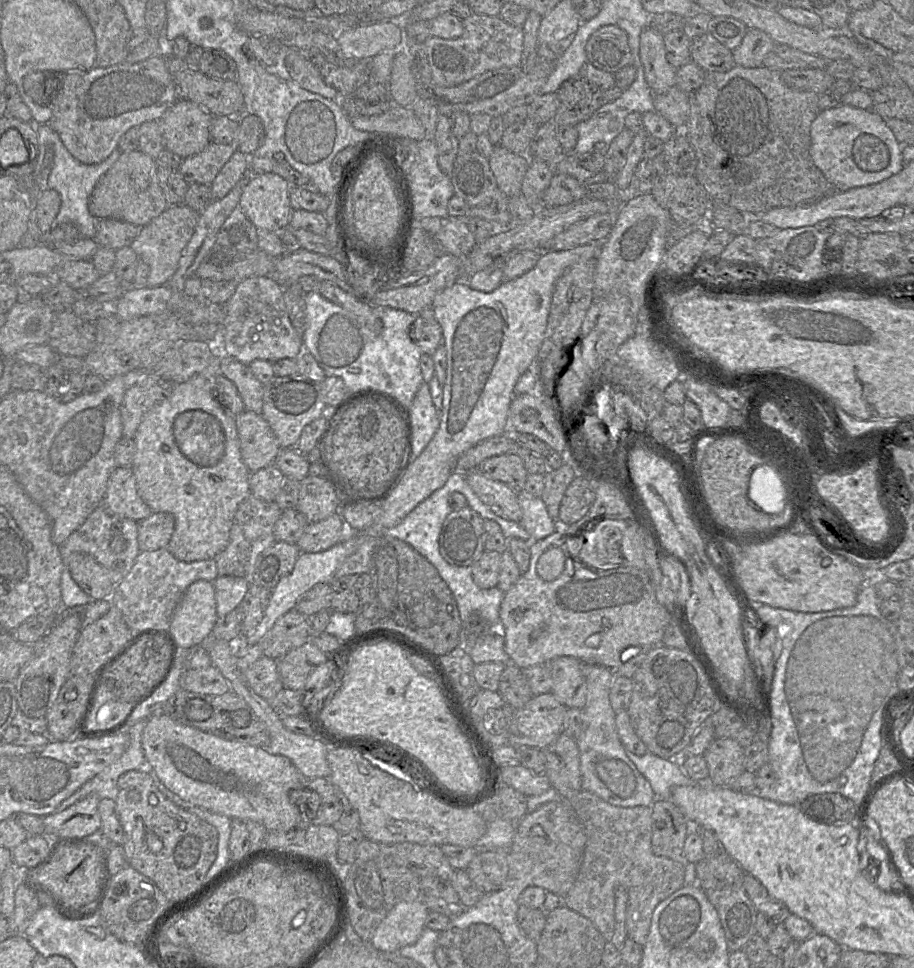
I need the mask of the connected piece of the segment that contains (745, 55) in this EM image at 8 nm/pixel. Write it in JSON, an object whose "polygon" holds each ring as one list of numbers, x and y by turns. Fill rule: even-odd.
{"polygon":[[748,29,741,44,732,51,734,63,745,68,763,66,763,59,774,45,773,40,764,32]]}

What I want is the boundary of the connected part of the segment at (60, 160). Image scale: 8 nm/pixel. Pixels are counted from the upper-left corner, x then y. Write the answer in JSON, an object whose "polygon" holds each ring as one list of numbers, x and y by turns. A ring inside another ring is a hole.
{"polygon":[[49,124,36,125,38,140,38,155,36,157,36,166,31,173,32,178,37,180,42,168,47,146,53,150,52,168,49,177,45,183,45,188,55,190,61,197,61,206,59,212,52,224,52,228,64,223,74,224,82,238,94,239,97,224,100,219,92,216,88,209,88,200,99,180,116,163,122,152,117,148,107,159,98,164,87,165,76,160,65,148,59,135]]}

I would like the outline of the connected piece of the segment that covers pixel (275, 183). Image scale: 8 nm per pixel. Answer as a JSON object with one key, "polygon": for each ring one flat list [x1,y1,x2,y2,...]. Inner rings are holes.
{"polygon":[[275,173,253,175,244,187,239,208,257,229,279,232,289,228,291,185]]}

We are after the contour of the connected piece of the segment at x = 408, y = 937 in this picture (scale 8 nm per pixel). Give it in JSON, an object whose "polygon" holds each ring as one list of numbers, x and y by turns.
{"polygon":[[420,899,397,903,376,928,370,940,371,945,380,952,399,952,402,947,418,940,425,928,428,913,429,909]]}

